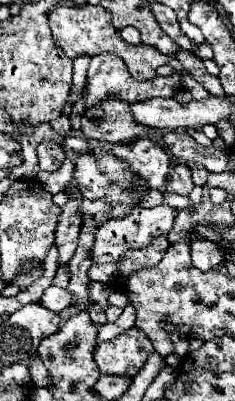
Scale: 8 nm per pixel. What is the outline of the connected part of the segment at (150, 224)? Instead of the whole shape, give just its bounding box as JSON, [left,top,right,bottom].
[93,204,179,264]

